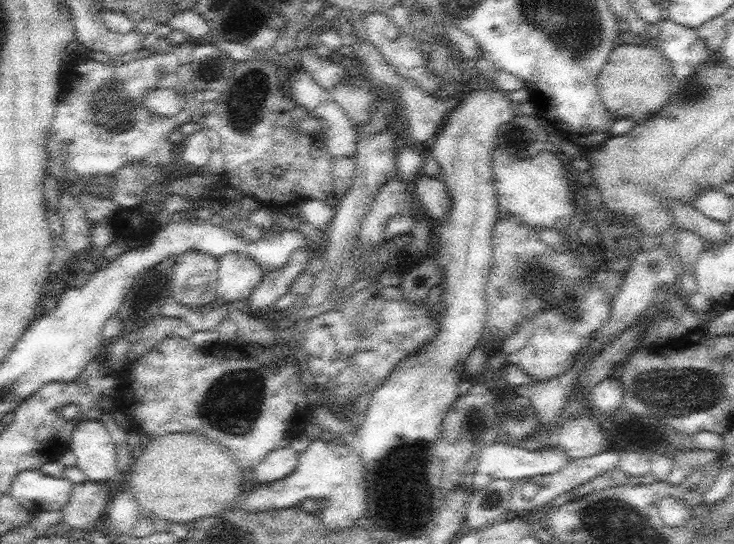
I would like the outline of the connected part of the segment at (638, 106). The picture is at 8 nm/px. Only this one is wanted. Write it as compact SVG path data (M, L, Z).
M618 43L610 53L606 66L598 75L598 92L607 111L615 118L630 118L637 126L644 124L668 102L674 86L675 72L657 46Z

